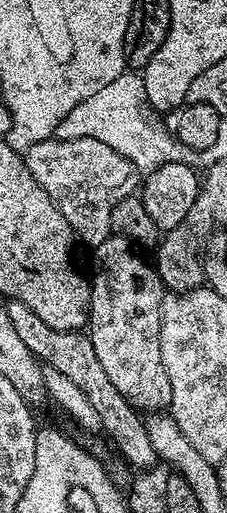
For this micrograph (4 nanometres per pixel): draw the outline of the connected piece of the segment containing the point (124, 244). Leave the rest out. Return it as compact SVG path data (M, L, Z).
M111 234L92 252L92 296L86 334L110 376L114 389L144 413L160 413L172 406L170 377L160 348L160 311L166 288L155 266L143 259L141 248L124 235Z

